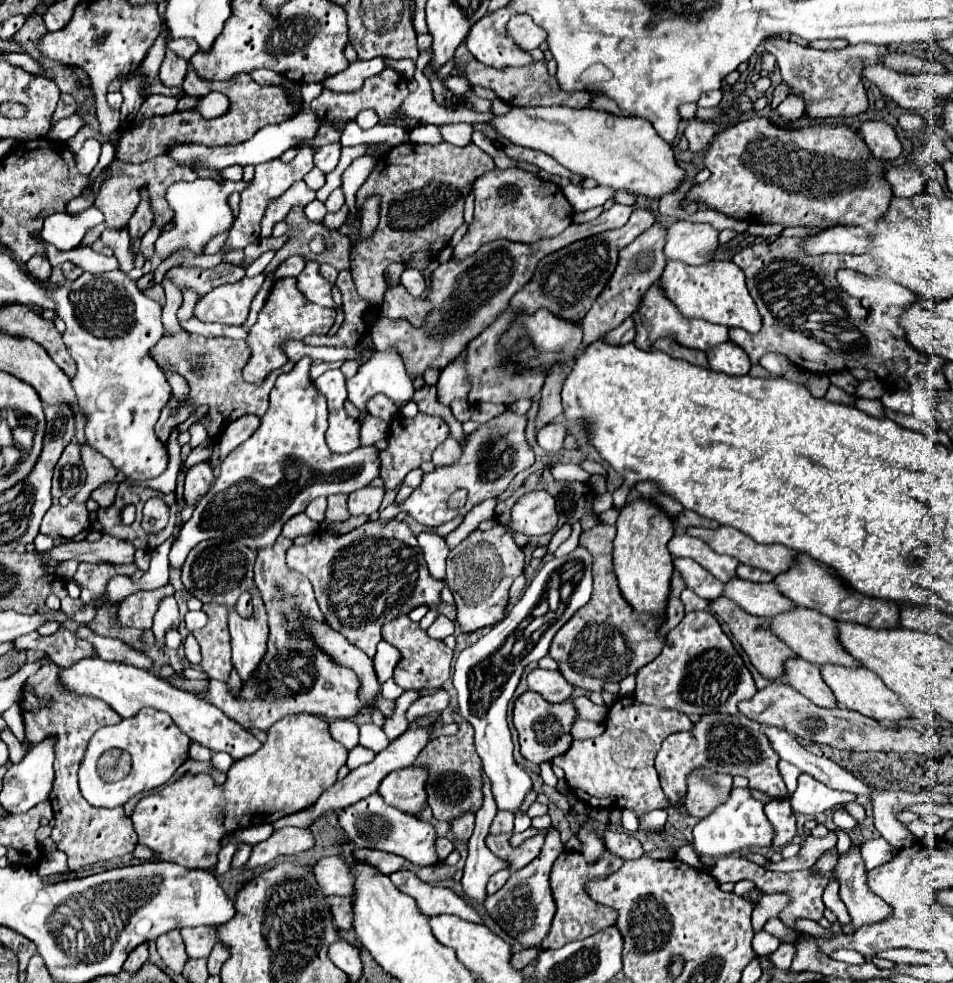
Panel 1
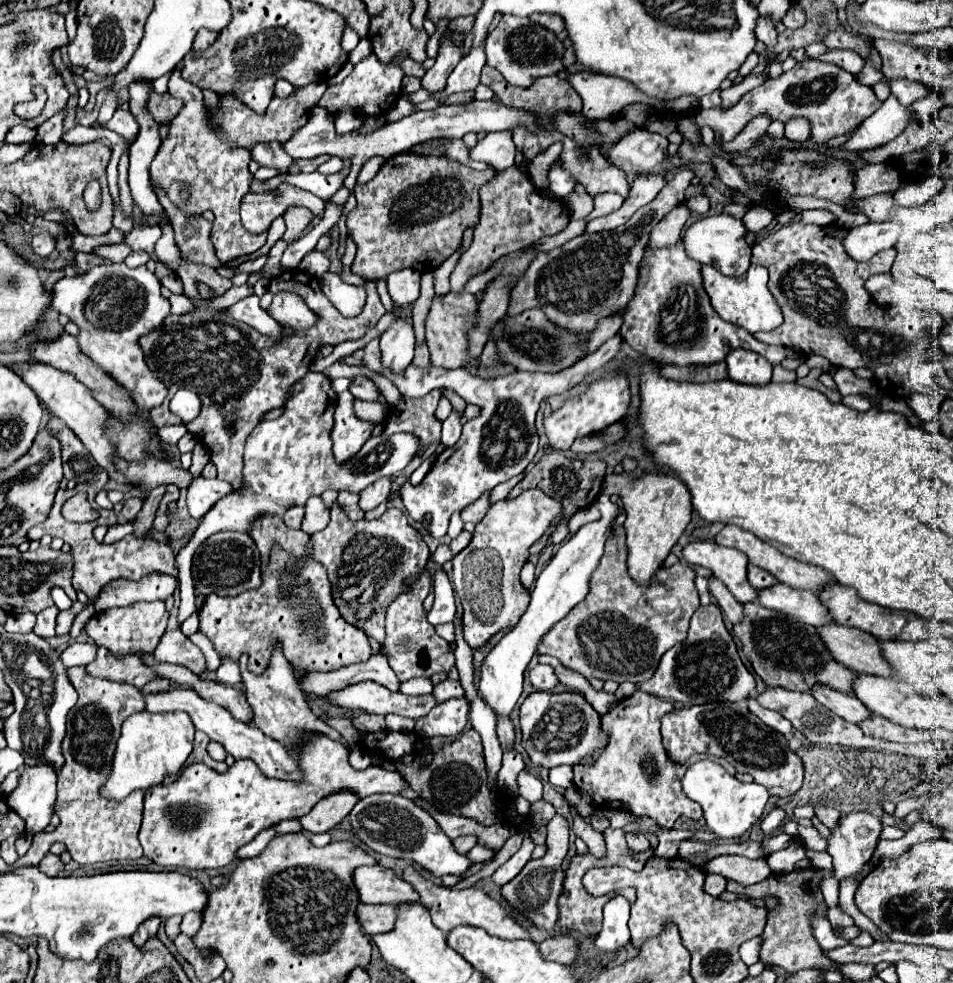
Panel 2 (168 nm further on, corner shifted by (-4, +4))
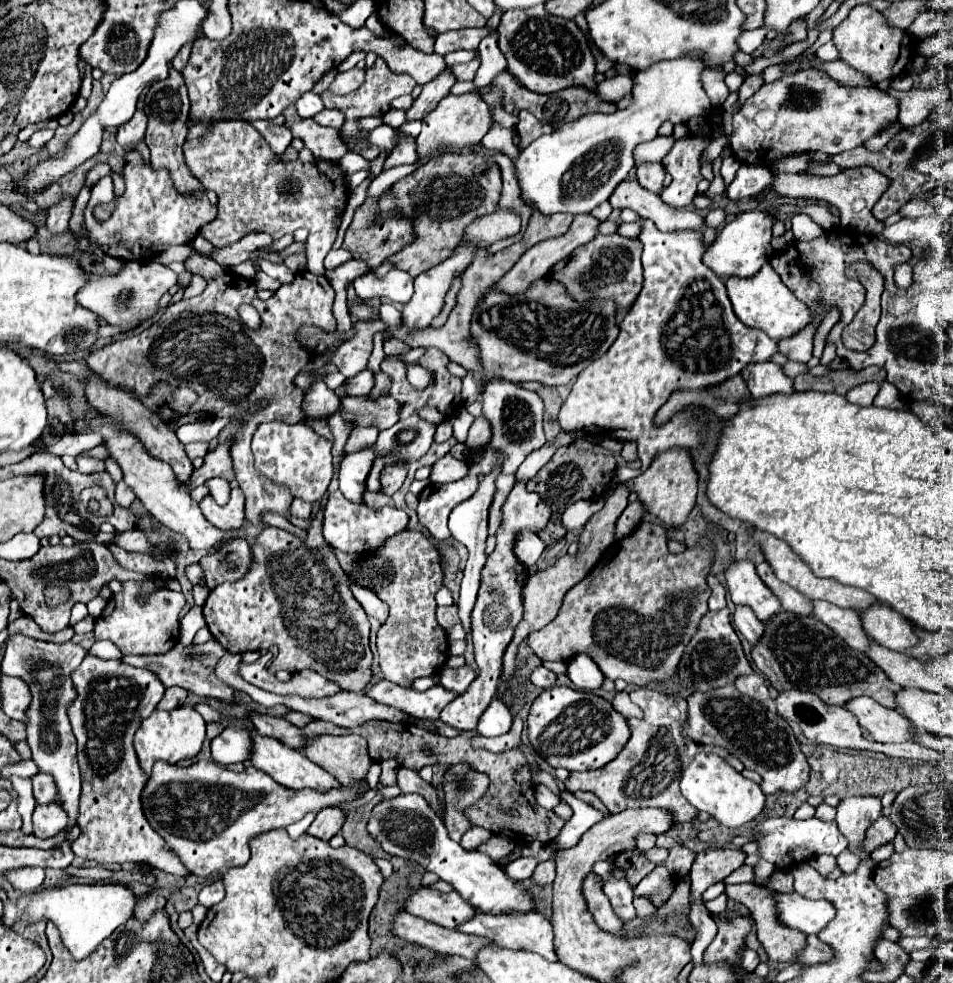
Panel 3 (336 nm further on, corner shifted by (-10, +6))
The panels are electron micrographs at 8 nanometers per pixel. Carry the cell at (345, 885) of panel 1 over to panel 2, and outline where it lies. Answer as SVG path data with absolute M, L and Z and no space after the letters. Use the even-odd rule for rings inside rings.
M380 865L358 867L352 877L362 903L398 905L400 901L418 901L418 893L412 885L400 879L392 869L384 869Z

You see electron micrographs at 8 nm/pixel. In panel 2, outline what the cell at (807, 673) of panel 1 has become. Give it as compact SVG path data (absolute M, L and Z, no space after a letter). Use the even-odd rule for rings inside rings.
M816 685L812 687L812 695L830 711L834 711L838 717L850 721L850 723L860 723L866 717L870 717L870 711L854 697L848 693L840 693L840 691L832 691L830 687L824 685Z

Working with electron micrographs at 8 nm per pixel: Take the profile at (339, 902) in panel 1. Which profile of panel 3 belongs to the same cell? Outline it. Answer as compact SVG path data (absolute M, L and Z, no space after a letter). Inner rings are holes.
M406 911L396 915L394 933L396 937L404 941L430 947L442 955L462 955L474 965L476 965L478 949L492 945L486 937L476 937L476 935L468 935L454 929L444 929L436 923L430 923L422 917L414 917Z

